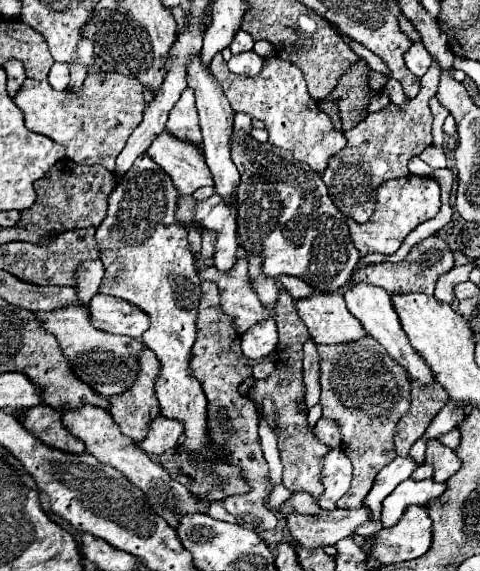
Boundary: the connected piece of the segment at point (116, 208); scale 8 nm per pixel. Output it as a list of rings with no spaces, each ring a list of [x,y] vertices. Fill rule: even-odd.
[[[144,153],[136,159],[134,167],[124,175],[124,179],[114,187],[108,199],[106,219],[96,229],[96,241],[100,249],[100,261],[104,263],[104,279],[100,283],[100,293],[118,297],[132,303],[150,317],[150,329],[142,335],[142,343],[156,353],[160,361],[160,373],[156,377],[156,397],[160,403],[160,413],[168,419],[176,419],[184,425],[182,447],[188,451],[188,459],[194,465],[214,465],[220,461],[220,455],[212,451],[212,441],[208,439],[208,401],[198,383],[198,379],[188,371],[190,349],[196,333],[196,307],[200,297],[200,279],[194,273],[194,257],[188,249],[188,233],[176,223],[176,199],[178,191],[172,185],[172,179],[160,171],[160,167]]]

